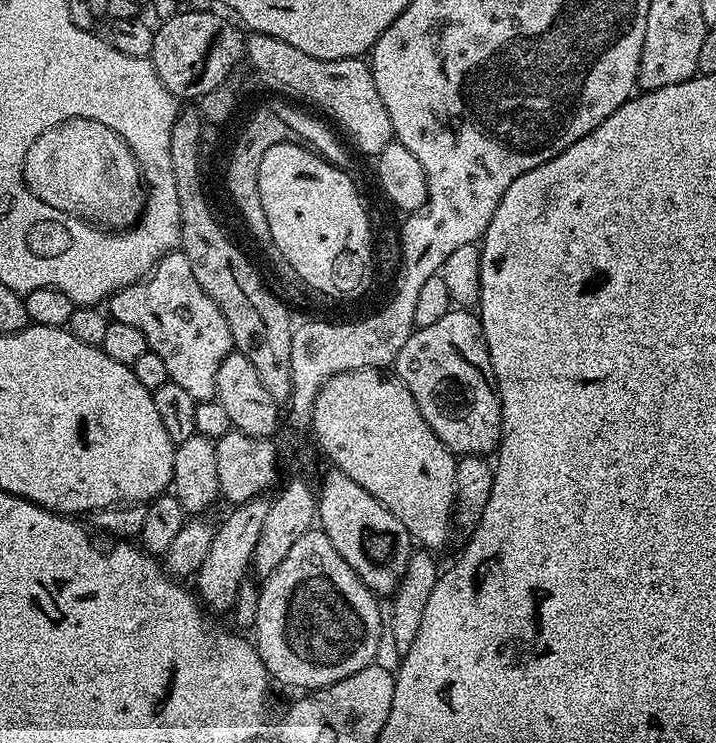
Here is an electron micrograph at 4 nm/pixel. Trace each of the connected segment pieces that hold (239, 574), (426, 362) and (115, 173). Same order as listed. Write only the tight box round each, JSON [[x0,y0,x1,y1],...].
[[194,496,269,613],[395,310,502,457],[24,118,146,230]]

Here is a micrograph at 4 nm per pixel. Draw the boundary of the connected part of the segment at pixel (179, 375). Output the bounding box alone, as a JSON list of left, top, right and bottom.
[106,250,234,402]

